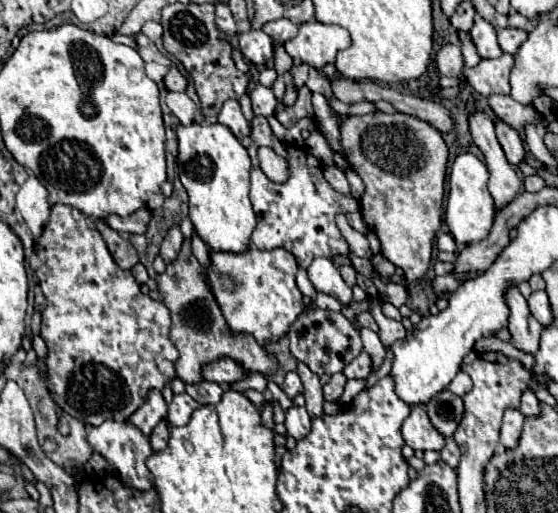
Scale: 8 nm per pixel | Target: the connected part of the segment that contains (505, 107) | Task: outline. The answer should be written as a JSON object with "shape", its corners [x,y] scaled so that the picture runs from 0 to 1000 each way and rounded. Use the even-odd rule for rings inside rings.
{"shape":[[[880,183],[873,187],[873,199],[880,207],[880,214],[912,246],[919,246],[930,265],[941,273],[937,261],[937,246],[944,238],[962,238],[966,234],[966,218],[959,218],[952,207],[934,207],[927,203],[916,187],[894,187],[894,183]]]}

